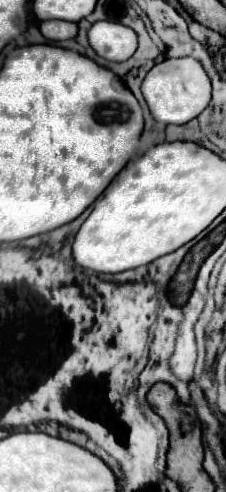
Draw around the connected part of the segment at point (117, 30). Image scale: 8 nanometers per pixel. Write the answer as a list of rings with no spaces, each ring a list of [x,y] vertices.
[[[95,22],[89,28],[89,44],[99,56],[111,62],[123,62],[135,54],[137,34],[119,22]]]

